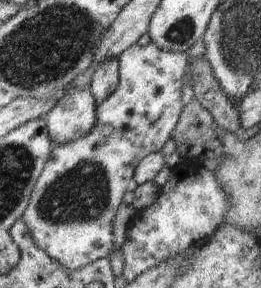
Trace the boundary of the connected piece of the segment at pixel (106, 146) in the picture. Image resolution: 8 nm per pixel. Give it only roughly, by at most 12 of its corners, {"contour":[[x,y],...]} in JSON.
{"contour":[[186,51],[118,57],[92,130],[51,144],[21,219],[76,272],[114,248],[178,123]]}

